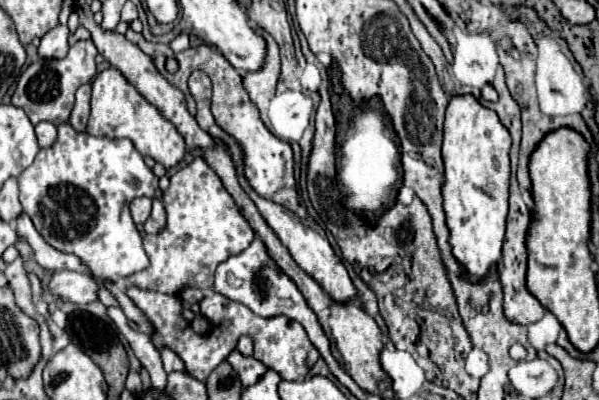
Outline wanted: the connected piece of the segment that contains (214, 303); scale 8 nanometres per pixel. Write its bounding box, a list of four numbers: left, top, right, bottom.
[125,287,319,381]

